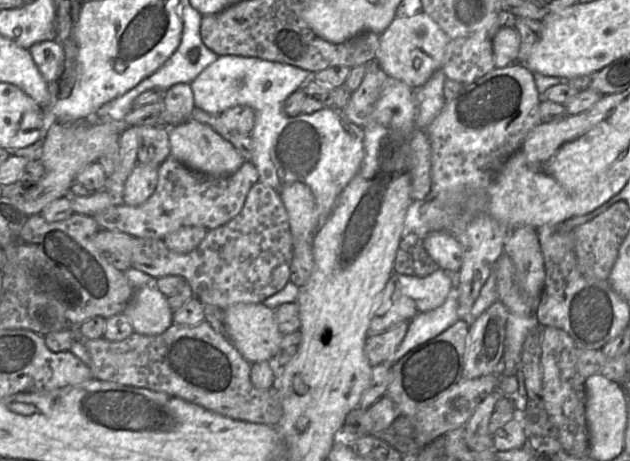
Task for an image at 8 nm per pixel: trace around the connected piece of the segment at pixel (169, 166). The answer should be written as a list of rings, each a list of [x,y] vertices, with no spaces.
[[[170,155],[159,166],[156,189],[143,204],[129,206],[117,202],[96,213],[93,218],[103,229],[120,231],[136,238],[164,239],[169,233],[184,226],[212,230],[228,223],[240,213],[248,192],[258,180],[258,170],[250,161],[245,161],[231,175],[211,176],[187,167]]]

